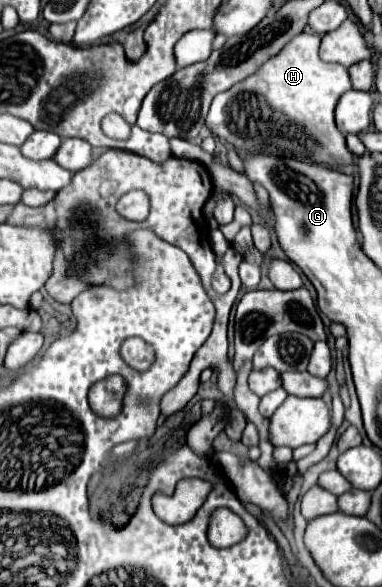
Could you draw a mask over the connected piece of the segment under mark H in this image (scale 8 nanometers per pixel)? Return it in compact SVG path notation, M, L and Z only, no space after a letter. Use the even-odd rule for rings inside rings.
M297 35L279 55L263 63L255 75L219 93L207 115L211 133L229 141L239 151L251 151L263 147L263 143L271 143L289 149L297 159L309 159L329 167L353 163L355 159L345 147L345 135L335 125L337 101L345 91L353 89L351 79L343 65L319 59L319 45L319 35ZM257 99L263 99L269 109L257 109Z

